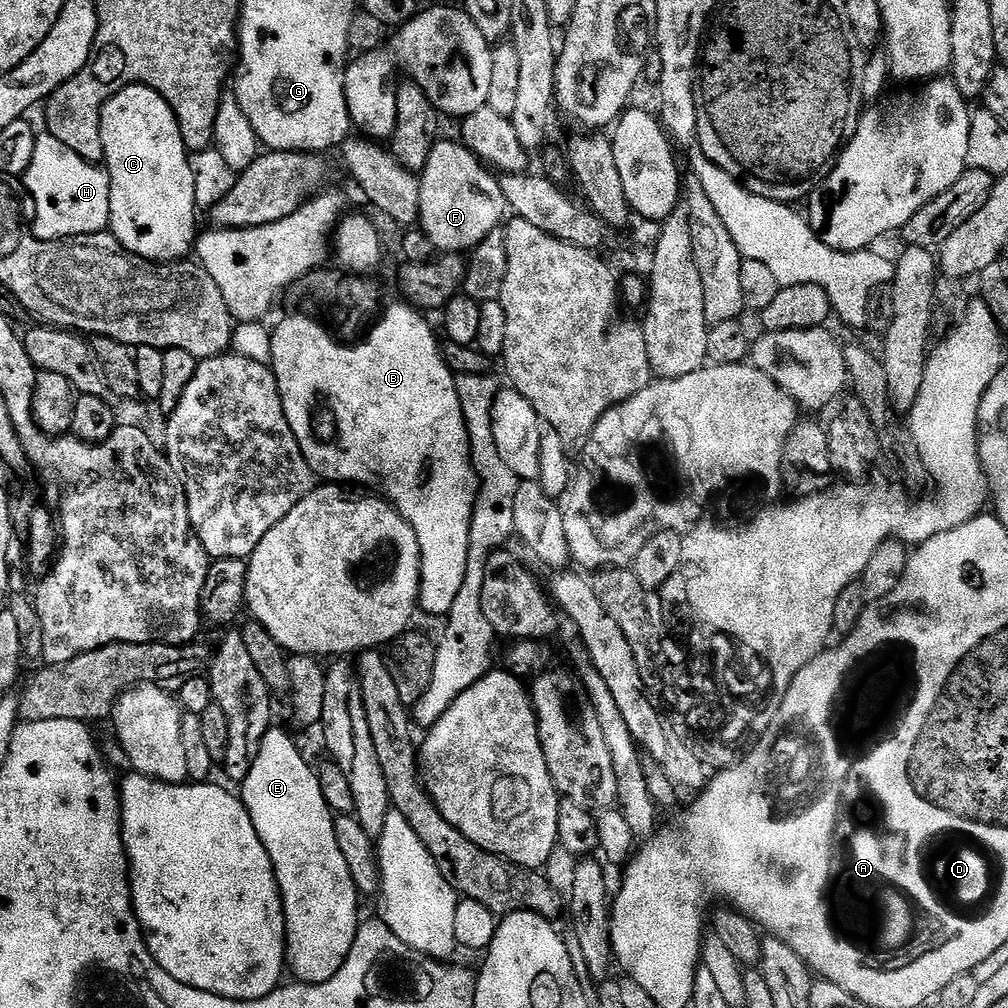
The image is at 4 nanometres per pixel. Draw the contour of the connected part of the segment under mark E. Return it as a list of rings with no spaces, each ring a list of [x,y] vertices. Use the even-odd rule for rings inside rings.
[[[273,726],[264,735],[260,749],[252,757],[250,774],[246,774],[242,788],[244,805],[254,822],[254,830],[258,830],[258,838],[262,838],[262,846],[266,846],[266,854],[280,887],[280,901],[284,903],[287,967],[296,975],[293,977],[299,983],[310,985],[326,982],[338,974],[350,954],[350,946],[354,946],[356,931],[362,923],[362,897],[354,886],[354,878],[350,878],[350,866],[346,866],[342,850],[338,850],[334,813],[322,796],[317,773],[304,761],[295,742],[279,726]]]

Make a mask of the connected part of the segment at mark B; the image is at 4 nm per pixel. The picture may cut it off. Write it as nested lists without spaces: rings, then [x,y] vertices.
[[[407,302],[399,303],[385,307],[384,317],[382,312],[371,325],[372,333],[364,344],[353,348],[339,344],[318,321],[308,316],[288,316],[272,332],[270,367],[276,375],[286,422],[290,422],[294,438],[300,447],[315,446],[316,460],[314,456],[311,471],[315,475],[317,472],[324,482],[339,482],[344,486],[365,484],[368,487],[365,489],[393,504],[402,518],[410,522],[420,547],[419,611],[444,618],[450,606],[454,606],[457,585],[448,584],[444,576],[436,576],[436,548],[452,544],[457,557],[468,555],[468,531],[478,485],[472,471],[472,450],[468,446],[456,376],[443,358],[441,341],[436,341],[431,326],[417,309]]]

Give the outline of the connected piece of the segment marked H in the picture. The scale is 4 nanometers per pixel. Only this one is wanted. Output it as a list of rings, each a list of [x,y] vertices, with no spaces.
[[[47,134],[36,137],[34,158],[27,172],[22,177],[22,184],[28,187],[32,200],[36,203],[36,221],[30,224],[30,231],[39,240],[67,241],[69,236],[89,236],[95,232],[103,232],[109,227],[110,218],[110,178],[100,164],[92,164],[86,158],[74,154],[70,146],[62,146],[58,138]]]

